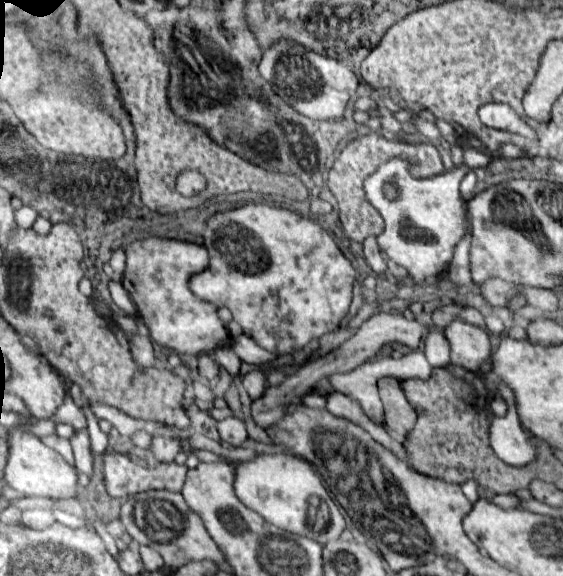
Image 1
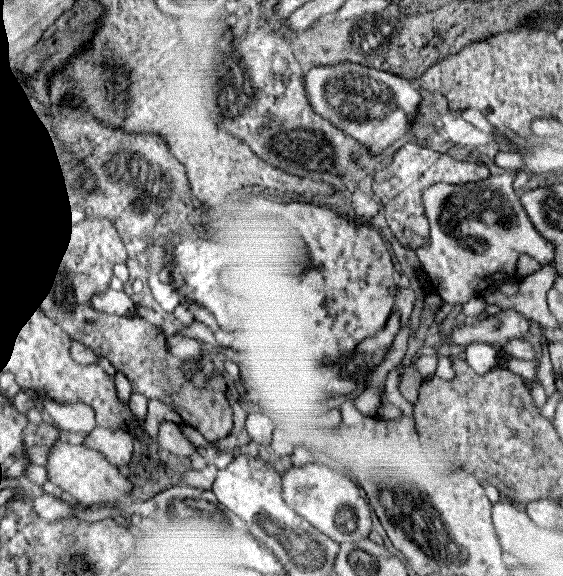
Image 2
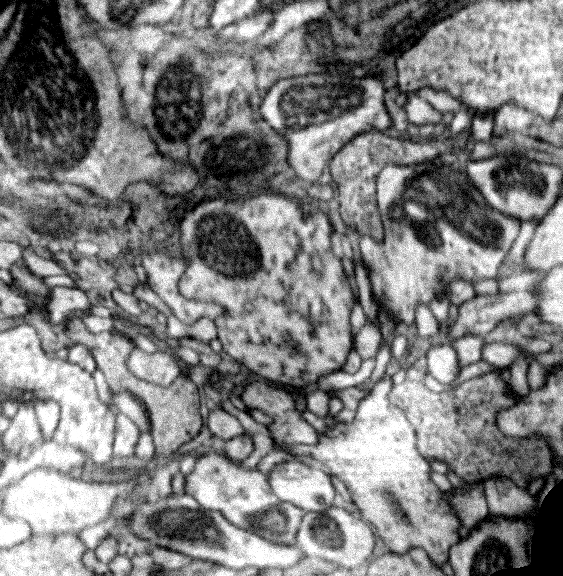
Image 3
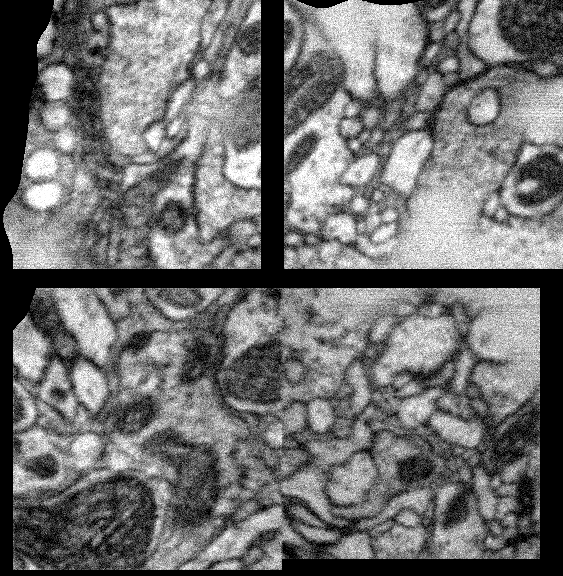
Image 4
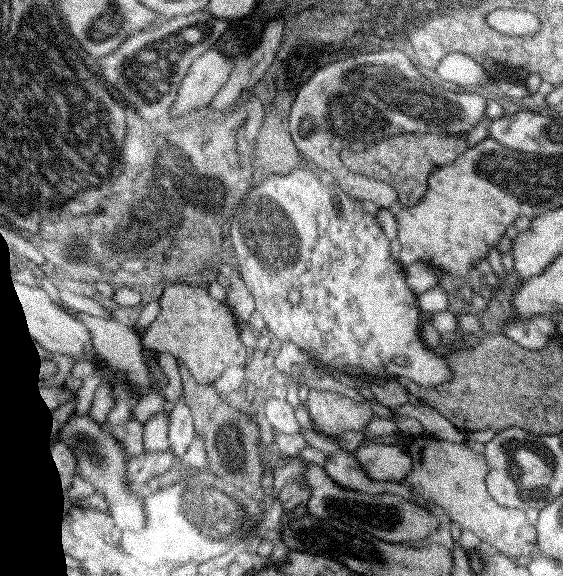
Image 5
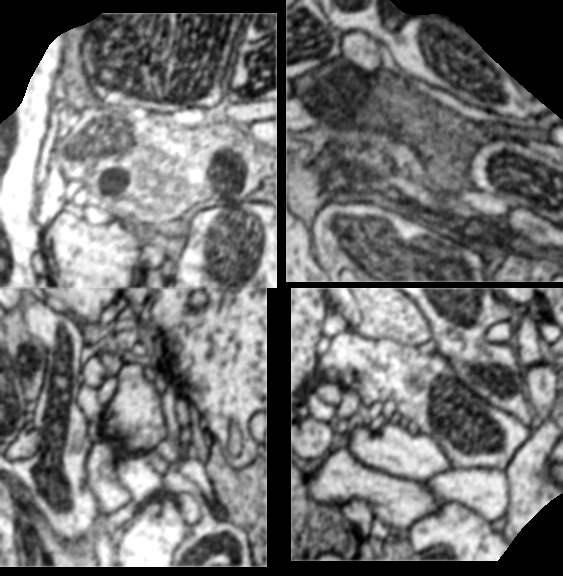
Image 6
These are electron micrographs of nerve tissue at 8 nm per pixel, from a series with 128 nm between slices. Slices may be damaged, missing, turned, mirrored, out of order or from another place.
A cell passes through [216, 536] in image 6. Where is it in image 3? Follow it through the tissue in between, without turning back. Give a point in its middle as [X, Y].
[469, 504]

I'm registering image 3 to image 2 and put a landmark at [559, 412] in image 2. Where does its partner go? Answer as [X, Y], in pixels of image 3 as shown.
[518, 408]

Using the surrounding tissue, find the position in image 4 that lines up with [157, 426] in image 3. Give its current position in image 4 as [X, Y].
[412, 475]

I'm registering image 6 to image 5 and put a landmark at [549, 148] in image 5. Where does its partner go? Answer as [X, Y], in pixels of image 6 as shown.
[486, 397]

